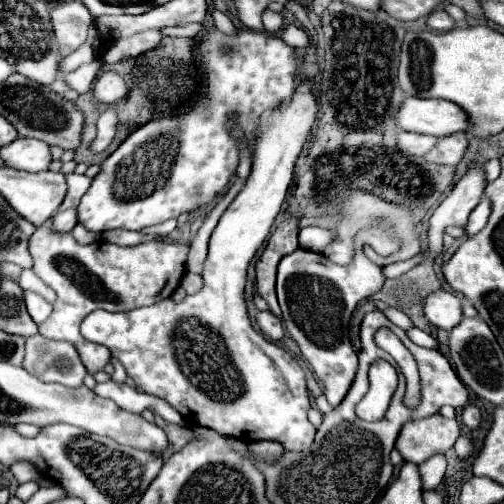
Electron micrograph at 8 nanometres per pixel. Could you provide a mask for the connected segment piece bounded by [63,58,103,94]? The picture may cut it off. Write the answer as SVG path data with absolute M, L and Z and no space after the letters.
M95 58L91 64L85 64L85 66L79 66L75 72L69 72L63 76L63 82L71 88L71 90L77 90L79 94L85 94L87 90L91 90L91 84L95 80L95 76L99 74L103 66L103 60L101 58Z

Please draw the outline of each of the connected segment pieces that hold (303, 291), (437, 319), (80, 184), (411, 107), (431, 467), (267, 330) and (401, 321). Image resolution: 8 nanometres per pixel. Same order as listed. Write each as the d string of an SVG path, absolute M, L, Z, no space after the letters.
M297 248L279 262L277 298L285 328L297 342L305 360L313 366L331 406L339 406L357 372L357 354L347 336L351 314L361 300L377 294L384 284L383 268L373 264L365 254L359 260L353 258L349 266L339 266L325 260L319 252Z
M447 290L431 292L425 300L425 316L433 326L451 330L461 322L461 300Z
M69 174L67 176L67 194L65 194L65 200L61 202L61 208L59 212L67 210L67 208L75 208L81 200L81 196L87 192L91 184L91 178L87 176L79 176L79 174Z
M407 96L397 112L397 126L407 132L441 138L455 132L465 132L467 116L449 100Z
M441 454L433 456L431 460L427 460L425 464L419 466L425 490L435 490L441 484L441 480L445 476L445 466L447 466L447 462L445 462L445 456L441 456Z
M269 310L257 312L257 324L259 324L259 330L271 340L281 340L285 334L281 320L277 320Z
M387 306L387 308L383 310L383 314L385 314L395 326L399 326L399 328L403 328L403 330L407 330L407 328L413 326L413 322L411 322L401 310L397 310L397 308L393 308L393 306Z

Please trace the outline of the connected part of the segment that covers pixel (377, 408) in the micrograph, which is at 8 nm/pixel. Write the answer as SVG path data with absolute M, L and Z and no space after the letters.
M385 360L373 362L369 370L369 384L371 384L369 392L357 404L357 416L361 420L375 422L383 418L383 414L387 412L393 392L397 388L395 368Z

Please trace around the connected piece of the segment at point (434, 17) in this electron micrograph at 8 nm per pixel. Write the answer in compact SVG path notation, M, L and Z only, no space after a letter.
M433 10L427 16L427 26L431 30L451 30L455 26L455 20L449 18L449 14L443 12L443 10Z

